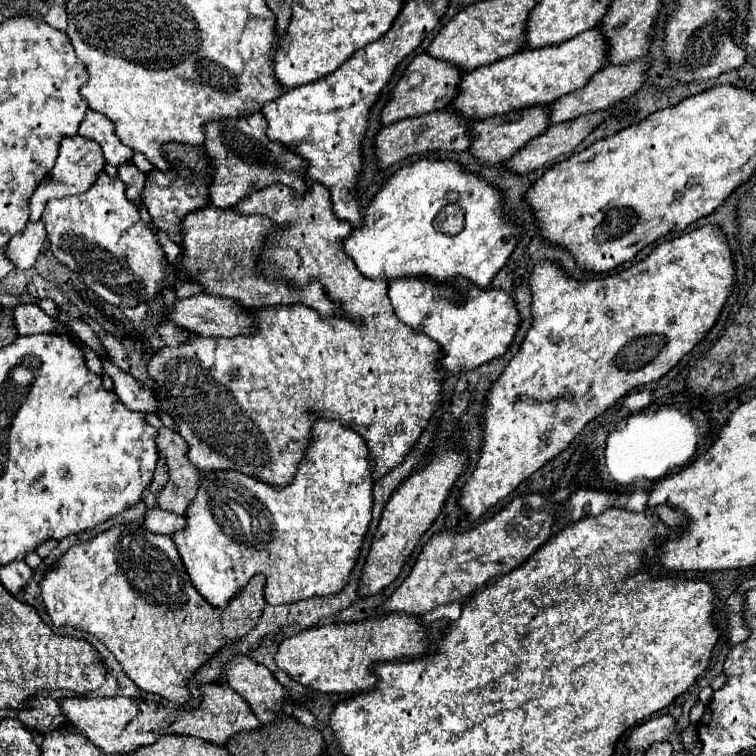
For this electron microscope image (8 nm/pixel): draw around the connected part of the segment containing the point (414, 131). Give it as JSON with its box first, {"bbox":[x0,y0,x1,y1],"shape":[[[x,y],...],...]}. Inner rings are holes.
{"bbox":[374,109,470,169],"shape":[[[444,109],[422,115],[422,117],[412,117],[412,119],[402,119],[398,123],[392,123],[388,127],[382,127],[374,139],[374,151],[376,151],[376,163],[380,169],[388,169],[390,165],[404,161],[406,157],[412,157],[416,153],[424,151],[455,151],[462,152],[470,145],[470,135],[468,135],[470,123],[464,119],[456,117],[454,113],[444,113]]]}

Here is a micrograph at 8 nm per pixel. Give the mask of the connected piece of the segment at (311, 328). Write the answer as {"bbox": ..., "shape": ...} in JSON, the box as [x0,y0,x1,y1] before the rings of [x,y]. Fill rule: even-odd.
{"bbox":[148,181,446,487],"shape":[[[318,181],[312,183],[312,187],[306,189],[304,195],[296,195],[294,189],[282,185],[282,183],[272,183],[268,187],[264,187],[262,191],[252,187],[248,191],[248,195],[244,199],[240,199],[240,203],[236,203],[234,207],[230,207],[232,211],[240,213],[240,215],[264,215],[268,217],[270,221],[274,221],[274,233],[270,233],[266,237],[266,247],[264,251],[258,255],[256,259],[256,269],[258,273],[262,273],[268,281],[286,281],[290,287],[294,289],[302,289],[304,285],[310,285],[312,281],[320,281],[324,291],[326,291],[326,297],[334,303],[340,303],[340,315],[336,317],[324,317],[320,313],[316,313],[316,309],[308,307],[308,305],[280,305],[280,307],[270,307],[270,309],[254,309],[252,311],[252,317],[254,317],[254,333],[250,335],[238,335],[234,339],[222,339],[222,337],[202,337],[202,335],[190,335],[184,343],[180,343],[178,347],[170,349],[170,347],[164,347],[160,349],[150,361],[148,361],[148,375],[150,379],[154,381],[152,385],[152,391],[156,395],[156,401],[158,405],[162,407],[162,411],[166,411],[174,423],[176,423],[176,429],[180,433],[180,437],[186,441],[188,445],[188,459],[192,461],[192,465],[196,465],[198,469],[204,469],[204,471],[218,471],[218,469],[236,469],[240,473],[246,473],[246,475],[252,475],[252,477],[258,477],[260,481],[266,481],[266,483],[272,483],[272,485],[278,485],[278,487],[284,487],[288,481],[292,481],[292,477],[296,475],[296,465],[302,461],[304,457],[304,447],[308,443],[308,435],[310,435],[310,427],[312,427],[312,419],[308,417],[308,409],[328,417],[328,419],[338,419],[342,425],[354,429],[368,445],[368,465],[374,467],[374,479],[380,479],[382,475],[386,475],[394,465],[398,465],[404,455],[414,447],[414,443],[418,441],[422,429],[426,427],[434,407],[438,405],[440,401],[440,391],[442,391],[442,381],[446,379],[446,375],[442,371],[438,371],[438,365],[436,361],[440,359],[440,347],[436,347],[436,343],[422,335],[422,333],[416,333],[412,331],[408,325],[402,325],[390,305],[390,299],[386,295],[386,289],[388,289],[388,281],[372,281],[372,279],[366,279],[358,269],[356,265],[350,261],[350,257],[346,255],[344,247],[342,247],[342,239],[346,235],[350,235],[352,231],[352,225],[348,225],[348,221],[340,221],[334,211],[332,211],[332,203],[330,203],[330,193],[328,189],[324,189],[324,185],[318,185]]]}

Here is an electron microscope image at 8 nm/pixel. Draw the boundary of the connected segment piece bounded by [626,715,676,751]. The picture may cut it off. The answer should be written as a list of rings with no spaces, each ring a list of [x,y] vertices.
[[[660,715],[654,717],[638,727],[634,727],[626,739],[626,749],[634,751],[634,749],[648,749],[652,743],[658,741],[666,741],[668,733],[674,729],[674,719],[670,715]]]

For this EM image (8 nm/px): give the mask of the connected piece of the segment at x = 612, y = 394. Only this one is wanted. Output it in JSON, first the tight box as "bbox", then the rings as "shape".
{"bbox":[458,225,734,521],"shape":[[[706,225],[706,227],[694,229],[694,231],[678,237],[674,241],[666,241],[666,243],[658,245],[648,255],[648,259],[636,263],[630,269],[624,269],[622,273],[608,275],[608,277],[604,277],[600,281],[574,281],[574,279],[562,275],[562,271],[554,263],[540,261],[534,267],[528,285],[530,285],[530,293],[532,293],[532,325],[530,325],[530,329],[528,329],[528,333],[526,333],[526,337],[524,337],[524,341],[522,341],[522,345],[518,349],[518,353],[510,359],[510,363],[506,365],[502,375],[492,383],[492,387],[486,393],[486,399],[484,399],[484,405],[482,405],[482,415],[480,415],[484,445],[480,449],[478,465],[476,465],[474,473],[470,475],[470,479],[464,483],[462,493],[460,493],[462,497],[458,499],[458,505],[460,505],[462,513],[466,517],[470,517],[470,521],[476,521],[490,507],[494,507],[500,499],[510,495],[524,479],[528,479],[544,463],[548,463],[552,457],[556,457],[560,451],[564,451],[572,443],[572,439],[582,431],[582,427],[588,421],[592,421],[594,417],[604,413],[608,407],[612,407],[628,391],[632,391],[634,387],[658,381],[662,375],[666,375],[716,323],[716,319],[718,319],[718,315],[720,315],[720,311],[722,311],[722,307],[724,307],[724,303],[726,303],[726,299],[728,299],[728,295],[732,291],[732,285],[734,285],[734,267],[732,267],[732,259],[730,259],[730,247],[728,247],[724,235],[720,233],[718,227]]]}

